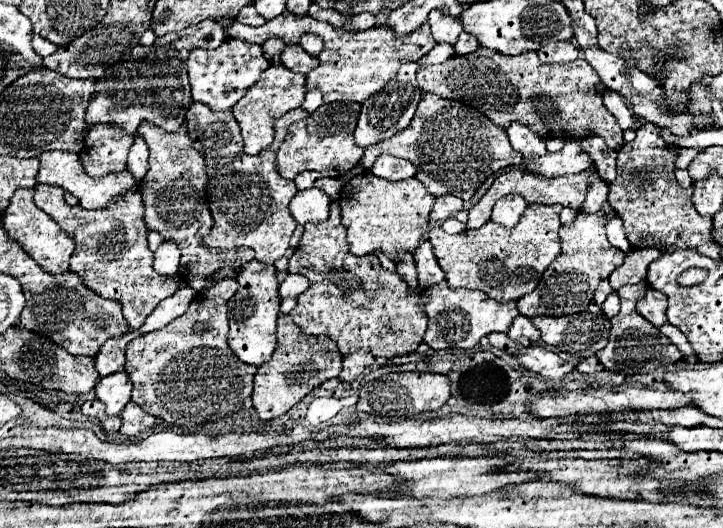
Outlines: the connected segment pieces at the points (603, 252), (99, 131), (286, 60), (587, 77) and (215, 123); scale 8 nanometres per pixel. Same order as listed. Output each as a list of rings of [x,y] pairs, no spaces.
[[[604,203],[600,213],[586,215],[578,213],[576,221],[570,227],[560,227],[560,241],[562,241],[562,253],[552,261],[552,265],[544,271],[538,287],[518,299],[518,309],[524,317],[536,317],[536,315],[572,315],[584,311],[594,297],[594,291],[602,279],[606,279],[620,263],[624,261],[626,253],[612,247],[606,239],[604,231],[604,215],[614,215],[610,205]]]
[[[96,125],[84,139],[80,151],[82,165],[92,177],[124,171],[130,145],[132,135],[126,135],[118,125]]]
[[[288,45],[288,47],[282,51],[280,61],[282,61],[288,69],[292,69],[292,71],[296,71],[296,73],[302,73],[302,75],[306,75],[306,73],[310,73],[312,69],[318,67],[318,59],[312,57],[310,53],[306,53],[300,45]]]
[[[478,47],[474,53],[468,55],[452,55],[440,65],[424,65],[418,71],[418,85],[424,93],[436,93],[444,99],[456,99],[460,103],[466,103],[484,113],[504,131],[512,123],[522,123],[542,139],[584,139],[600,135],[610,149],[618,149],[624,143],[622,129],[616,117],[604,107],[604,95],[600,95],[600,91],[596,89],[598,83],[600,77],[584,59],[576,59],[570,63],[542,63],[536,51],[526,51],[516,57],[508,57],[486,47]]]
[[[192,103],[188,109],[188,135],[196,151],[206,159],[242,155],[244,143],[232,109],[212,111],[204,103]]]

